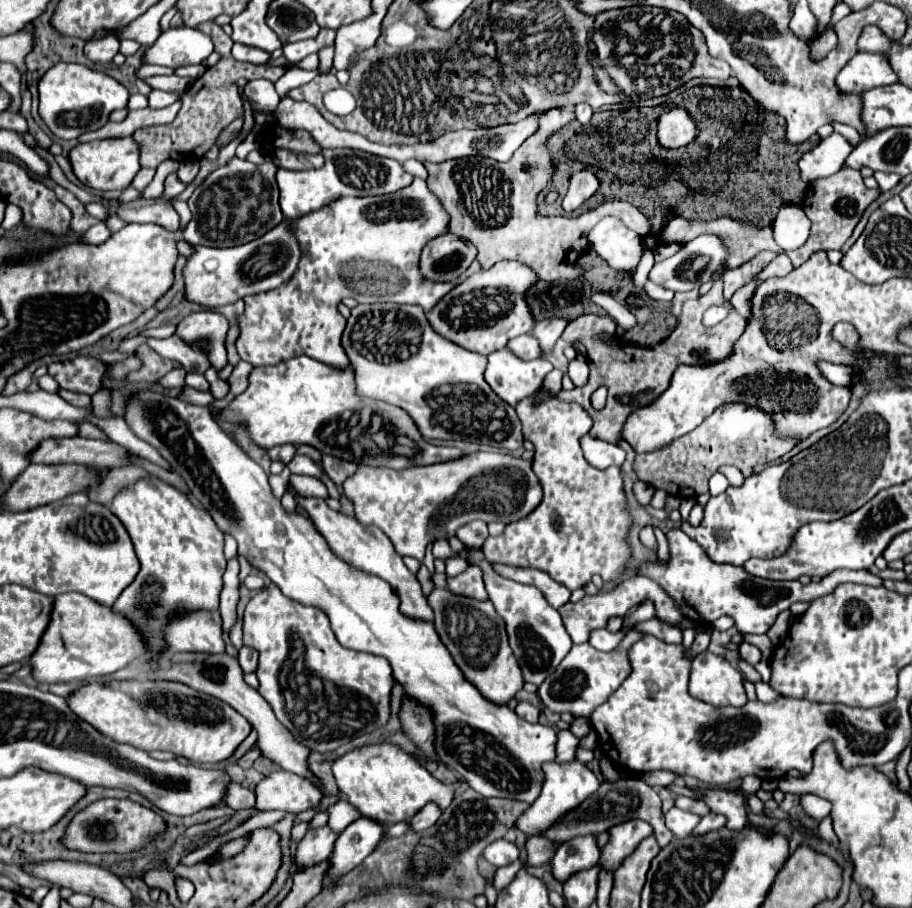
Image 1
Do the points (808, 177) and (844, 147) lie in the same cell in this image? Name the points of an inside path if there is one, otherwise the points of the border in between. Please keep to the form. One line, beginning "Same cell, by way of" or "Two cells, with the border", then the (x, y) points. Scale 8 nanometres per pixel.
Same cell, by way of (826, 162)

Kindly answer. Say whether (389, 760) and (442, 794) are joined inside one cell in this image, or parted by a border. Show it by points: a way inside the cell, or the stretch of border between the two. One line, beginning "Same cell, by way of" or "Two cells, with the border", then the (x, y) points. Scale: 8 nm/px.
Same cell, by way of (411, 778)

